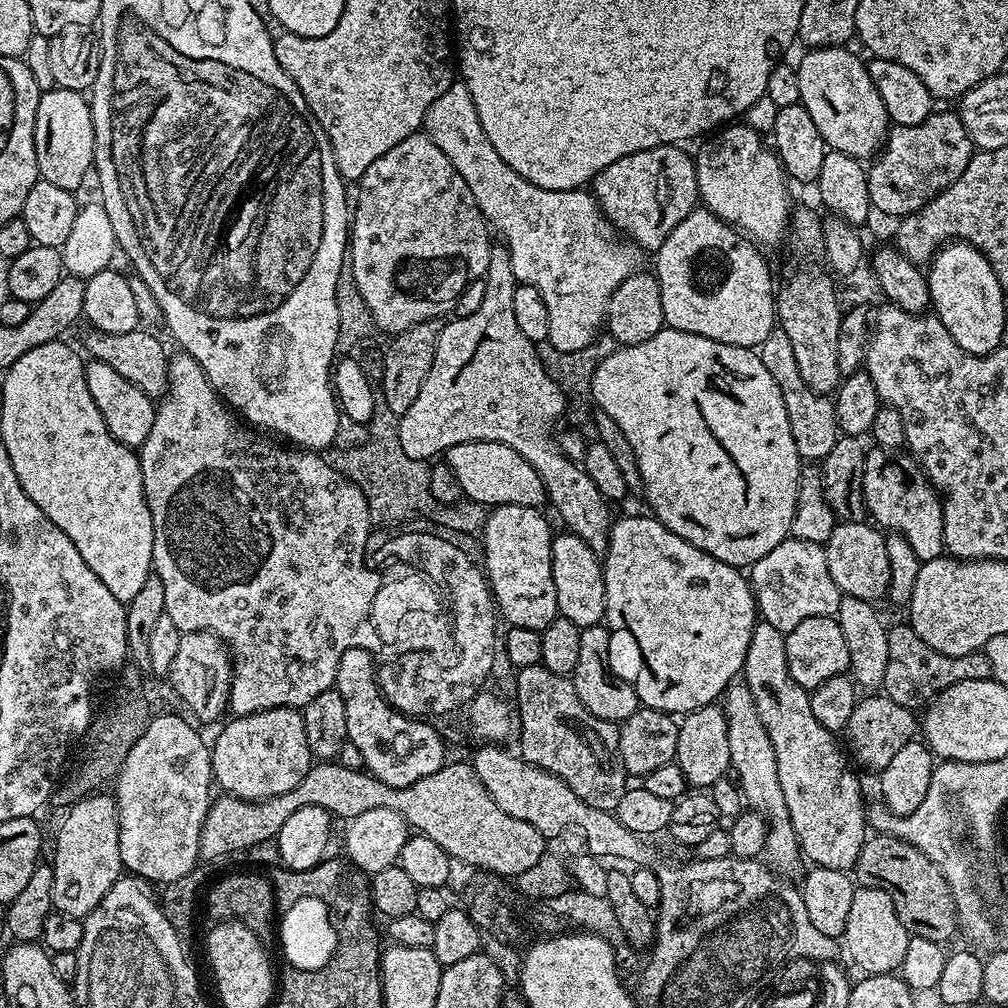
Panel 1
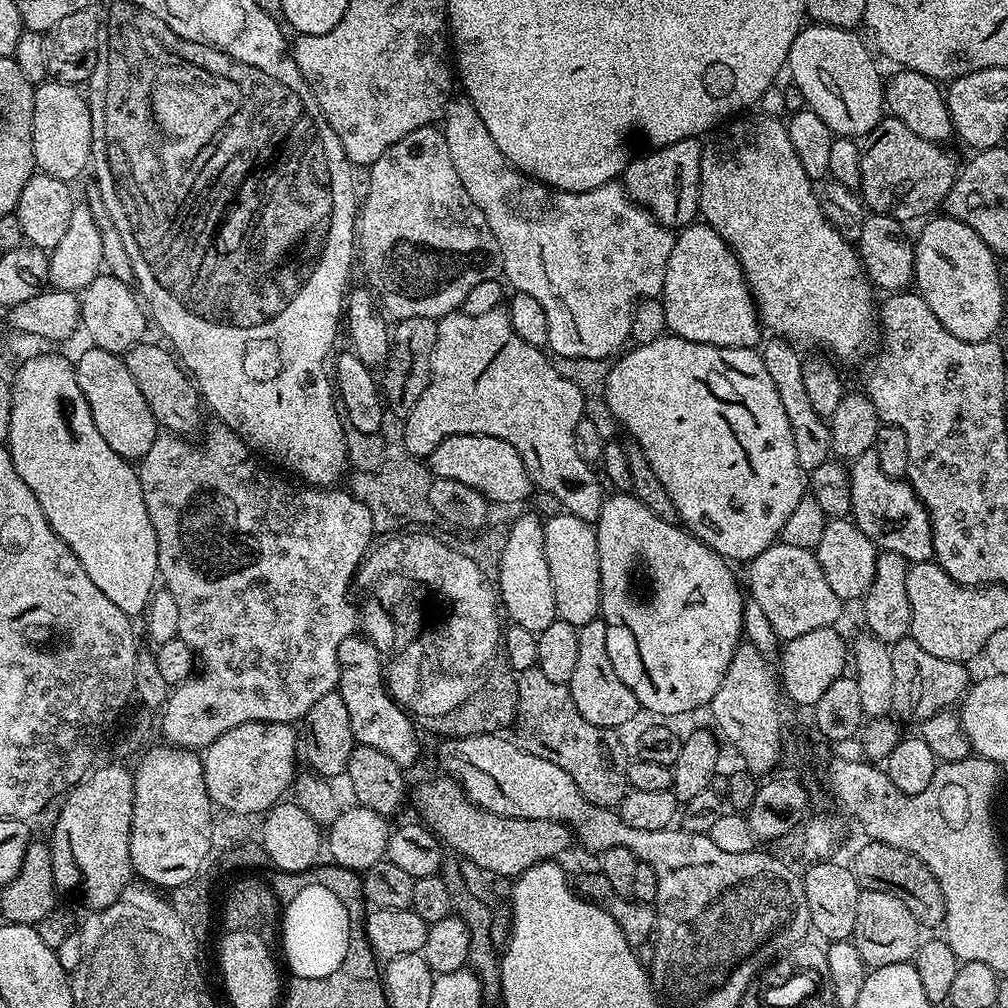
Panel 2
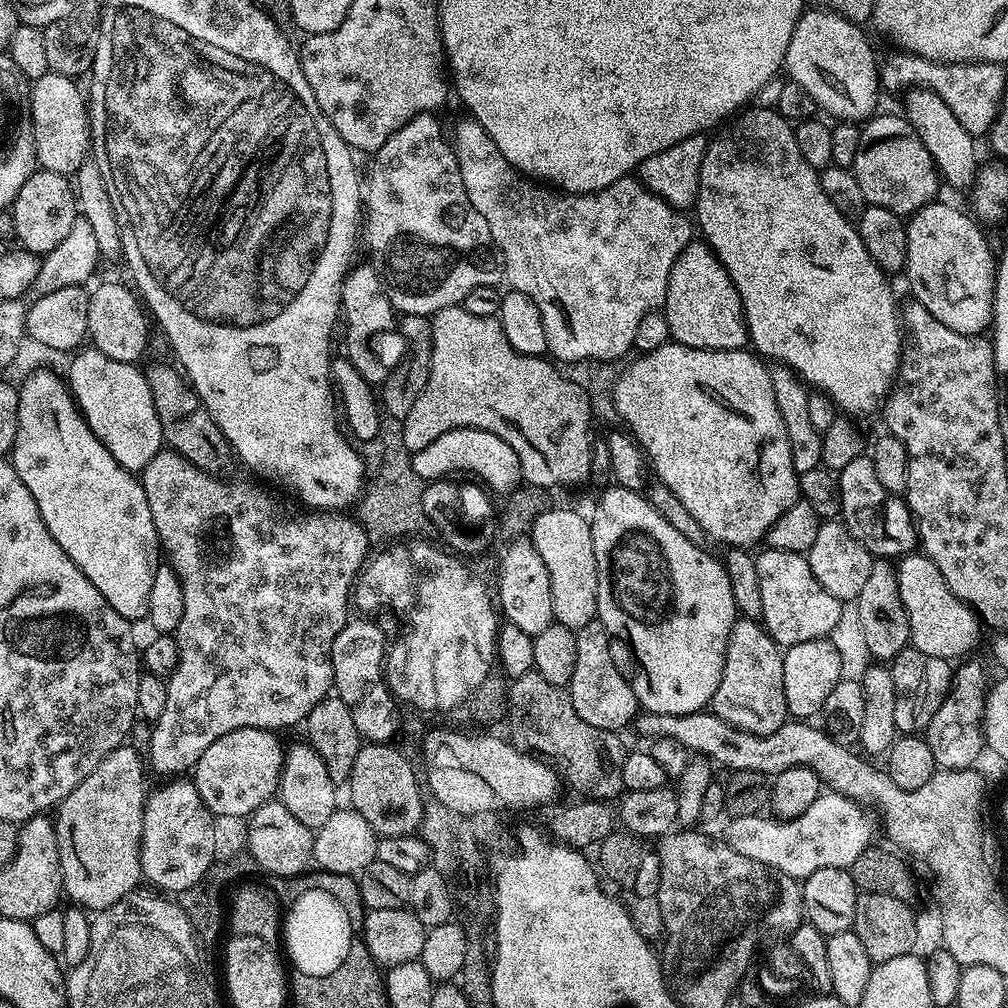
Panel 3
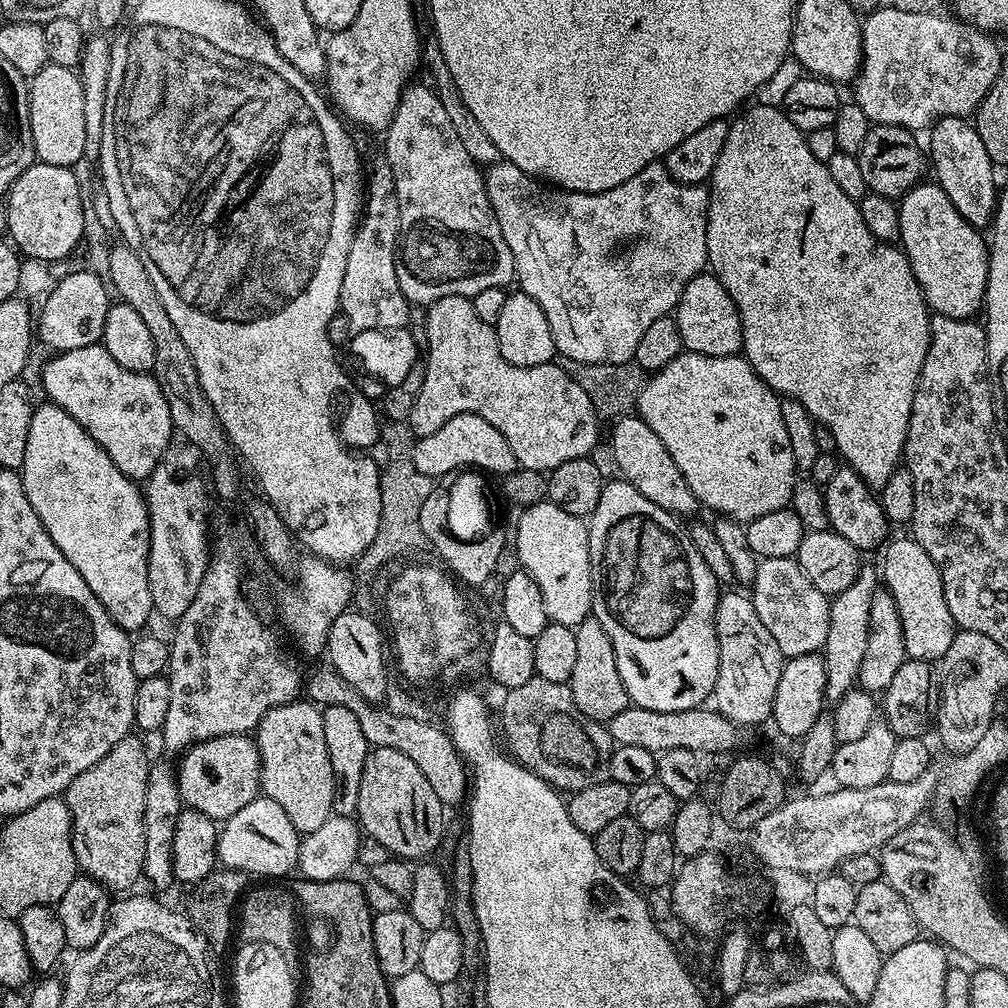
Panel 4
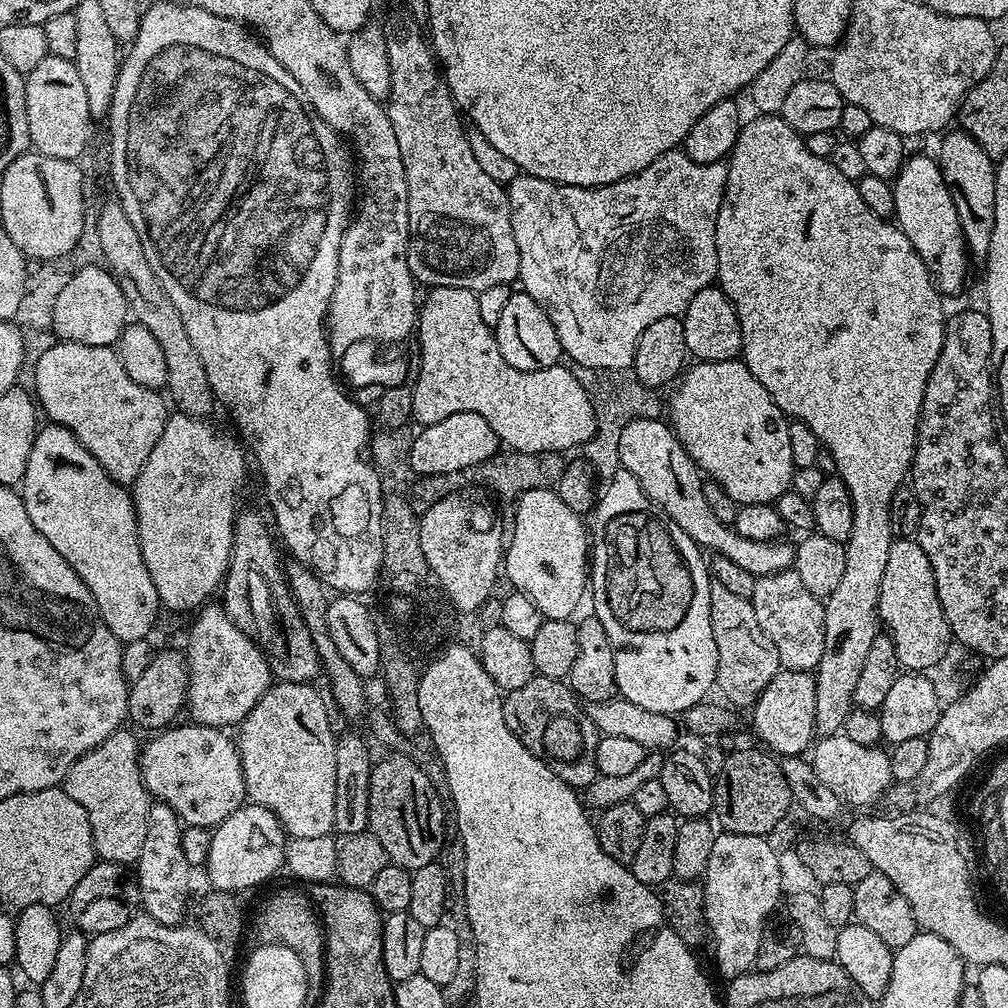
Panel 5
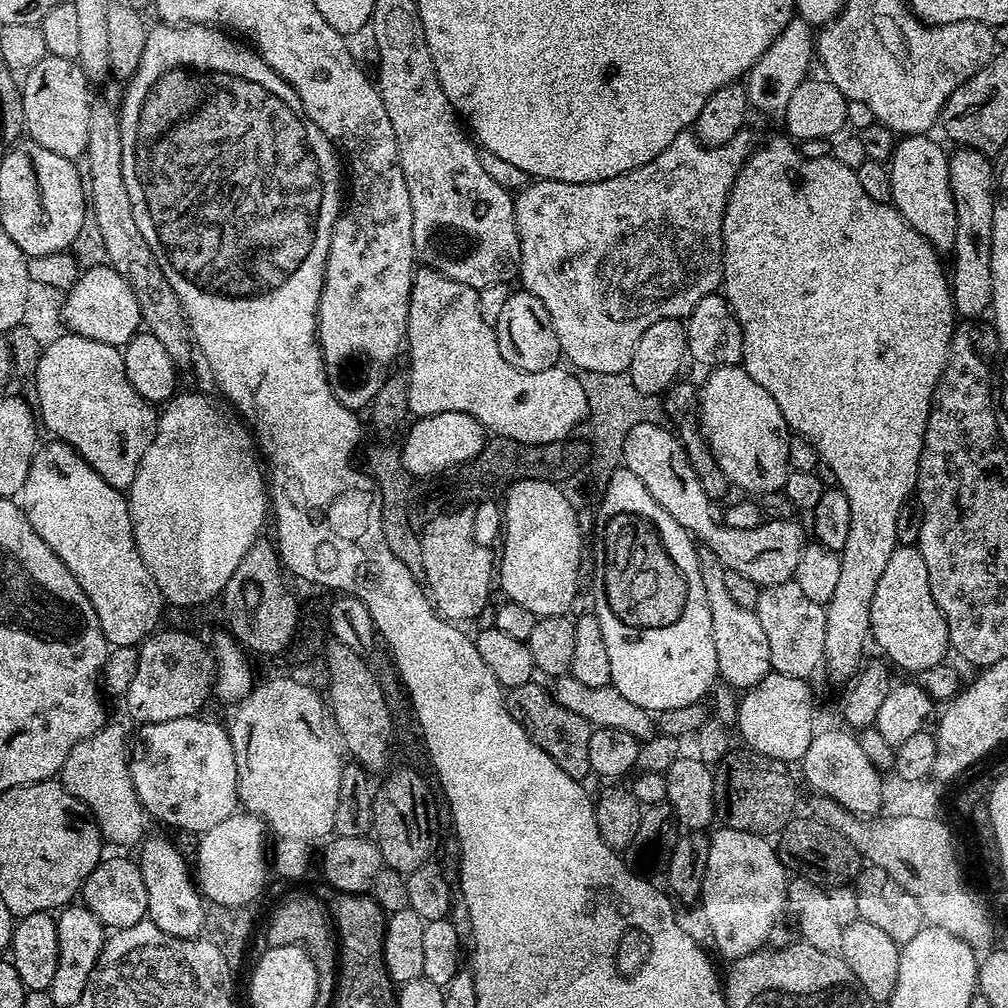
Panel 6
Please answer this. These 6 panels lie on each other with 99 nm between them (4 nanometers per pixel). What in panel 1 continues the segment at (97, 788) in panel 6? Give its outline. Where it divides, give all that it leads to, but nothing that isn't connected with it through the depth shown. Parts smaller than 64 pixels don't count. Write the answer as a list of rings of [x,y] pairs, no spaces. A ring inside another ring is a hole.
[[[93,794],[73,804],[63,813],[64,821],[56,832],[56,853],[50,857],[54,874],[52,906],[67,916],[85,917],[106,898],[106,890],[122,875],[118,850],[116,797]]]

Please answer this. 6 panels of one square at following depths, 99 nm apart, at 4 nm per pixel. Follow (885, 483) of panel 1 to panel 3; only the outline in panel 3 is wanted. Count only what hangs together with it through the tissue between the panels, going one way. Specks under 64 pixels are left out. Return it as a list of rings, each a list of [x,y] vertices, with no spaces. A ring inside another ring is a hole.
[[[861,454],[858,458],[854,458],[854,462],[847,464],[838,473],[838,483],[840,486],[839,519],[848,527],[848,533],[862,546],[866,546],[866,550],[871,552],[873,557],[899,558],[909,555],[917,547],[918,533],[912,512],[899,495],[888,492],[886,486],[878,482],[878,474],[874,474],[871,455]]]

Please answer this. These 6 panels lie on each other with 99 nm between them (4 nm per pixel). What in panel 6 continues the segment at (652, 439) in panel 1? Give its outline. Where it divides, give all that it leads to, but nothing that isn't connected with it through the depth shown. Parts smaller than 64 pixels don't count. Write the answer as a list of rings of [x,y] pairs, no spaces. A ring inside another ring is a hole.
[[[742,366],[713,368],[707,375],[704,385],[701,383],[698,388],[698,423],[704,441],[710,446],[722,474],[726,474],[729,485],[733,489],[741,488],[744,494],[781,491],[790,471],[790,429],[782,410],[778,410],[778,402],[774,402],[770,390],[758,386]]]

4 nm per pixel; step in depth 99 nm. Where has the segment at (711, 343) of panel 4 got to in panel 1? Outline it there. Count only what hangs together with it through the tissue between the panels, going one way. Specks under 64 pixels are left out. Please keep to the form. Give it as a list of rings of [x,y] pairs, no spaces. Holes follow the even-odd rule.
[[[697,206],[692,209],[690,214],[686,214],[686,218],[682,218],[682,222],[678,222],[674,226],[674,230],[670,230],[670,234],[666,238],[666,242],[662,242],[662,246],[656,249],[654,259],[656,259],[656,268],[654,267],[654,275],[656,281],[660,283],[660,293],[662,294],[662,314],[667,327],[674,330],[686,330],[690,334],[702,334],[702,338],[714,338],[714,342],[726,342],[730,346],[742,346],[743,348],[759,349],[762,342],[766,342],[766,338],[777,327],[776,319],[776,297],[774,284],[772,288],[772,272],[768,269],[768,264],[764,261],[764,256],[760,252],[753,241],[749,240],[739,228],[727,224],[722,218],[718,218],[713,212],[708,211],[703,206]]]

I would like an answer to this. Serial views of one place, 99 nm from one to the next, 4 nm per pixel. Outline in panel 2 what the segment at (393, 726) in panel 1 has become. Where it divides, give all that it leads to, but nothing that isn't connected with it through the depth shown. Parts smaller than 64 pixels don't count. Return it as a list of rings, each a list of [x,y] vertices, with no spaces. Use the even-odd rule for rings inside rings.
[[[360,634],[346,638],[346,642],[338,646],[338,666],[338,691],[342,702],[346,702],[346,711],[350,714],[350,726],[356,736],[356,743],[382,750],[386,758],[392,758],[401,766],[414,763],[420,756],[420,740],[416,737],[417,725],[413,717],[389,696],[383,679],[378,678],[378,653],[371,640]]]

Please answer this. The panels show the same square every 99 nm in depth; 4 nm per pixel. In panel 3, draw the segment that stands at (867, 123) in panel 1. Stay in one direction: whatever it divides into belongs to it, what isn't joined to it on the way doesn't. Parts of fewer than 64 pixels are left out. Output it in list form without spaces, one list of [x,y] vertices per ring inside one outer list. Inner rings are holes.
[[[819,6],[809,7],[800,15],[784,68],[787,79],[802,86],[816,102],[817,109],[829,112],[840,122],[864,122],[877,111],[876,92],[881,91],[878,56],[868,41],[865,29],[842,14]]]

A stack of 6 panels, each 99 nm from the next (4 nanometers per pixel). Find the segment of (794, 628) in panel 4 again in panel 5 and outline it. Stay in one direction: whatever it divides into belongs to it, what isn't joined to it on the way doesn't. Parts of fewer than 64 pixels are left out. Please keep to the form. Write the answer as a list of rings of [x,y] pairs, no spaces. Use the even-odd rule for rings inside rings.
[[[796,571],[759,577],[751,602],[754,615],[758,618],[758,626],[766,630],[766,638],[770,638],[770,642],[774,642],[774,650],[778,650],[781,669],[812,672],[819,668],[822,650],[826,650],[824,600],[806,590]]]

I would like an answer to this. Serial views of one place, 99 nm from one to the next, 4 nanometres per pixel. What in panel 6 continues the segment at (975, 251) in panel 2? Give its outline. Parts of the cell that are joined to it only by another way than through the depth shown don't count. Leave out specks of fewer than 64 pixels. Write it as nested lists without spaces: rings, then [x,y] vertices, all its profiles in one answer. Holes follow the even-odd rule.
[[[928,134],[904,136],[895,141],[890,157],[891,203],[911,228],[918,230],[941,254],[951,253],[956,241],[956,207],[950,190],[949,153]]]

